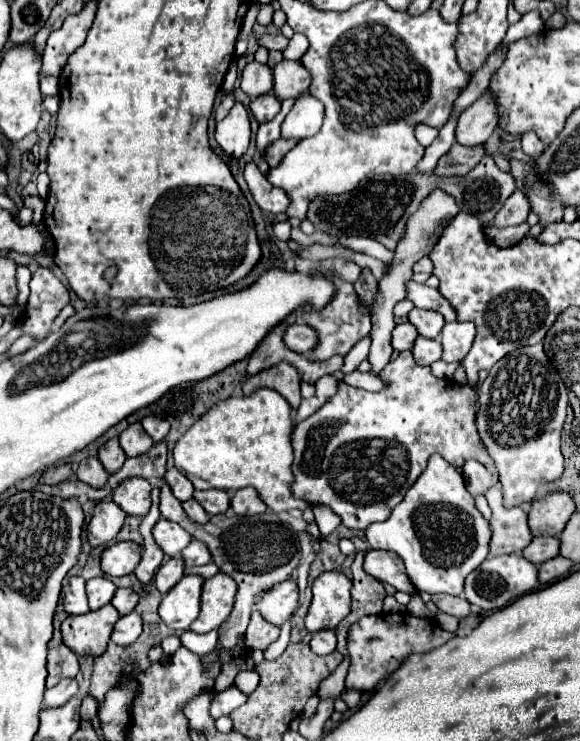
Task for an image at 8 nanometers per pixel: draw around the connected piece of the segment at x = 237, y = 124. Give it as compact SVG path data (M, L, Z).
M236 103L232 111L216 123L214 137L228 155L242 157L246 153L250 143L250 119L240 103Z

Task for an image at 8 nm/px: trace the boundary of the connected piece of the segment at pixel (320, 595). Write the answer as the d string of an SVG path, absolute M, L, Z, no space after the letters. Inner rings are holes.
M328 571L328 573L322 573L316 577L316 581L312 583L312 603L310 603L310 609L306 613L306 629L310 633L316 633L316 631L322 631L322 629L336 629L338 623L348 615L350 611L350 589L352 589L352 581L344 575L344 573L338 573L338 571Z

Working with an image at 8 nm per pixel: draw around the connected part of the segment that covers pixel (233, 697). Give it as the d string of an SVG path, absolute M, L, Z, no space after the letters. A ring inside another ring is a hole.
M230 685L226 687L224 691L216 693L212 697L212 707L210 707L210 715L214 719L222 717L222 715L230 715L236 707L244 705L246 703L246 695L236 687L236 685Z

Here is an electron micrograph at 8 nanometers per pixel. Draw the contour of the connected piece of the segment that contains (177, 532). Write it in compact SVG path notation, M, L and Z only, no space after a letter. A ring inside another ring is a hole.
M160 519L160 521L154 525L152 535L154 535L154 541L158 543L158 547L160 547L166 555L170 555L170 557L178 555L178 553L192 541L192 537L190 537L184 529L180 529L178 523L172 523L172 521L168 521L168 519Z

